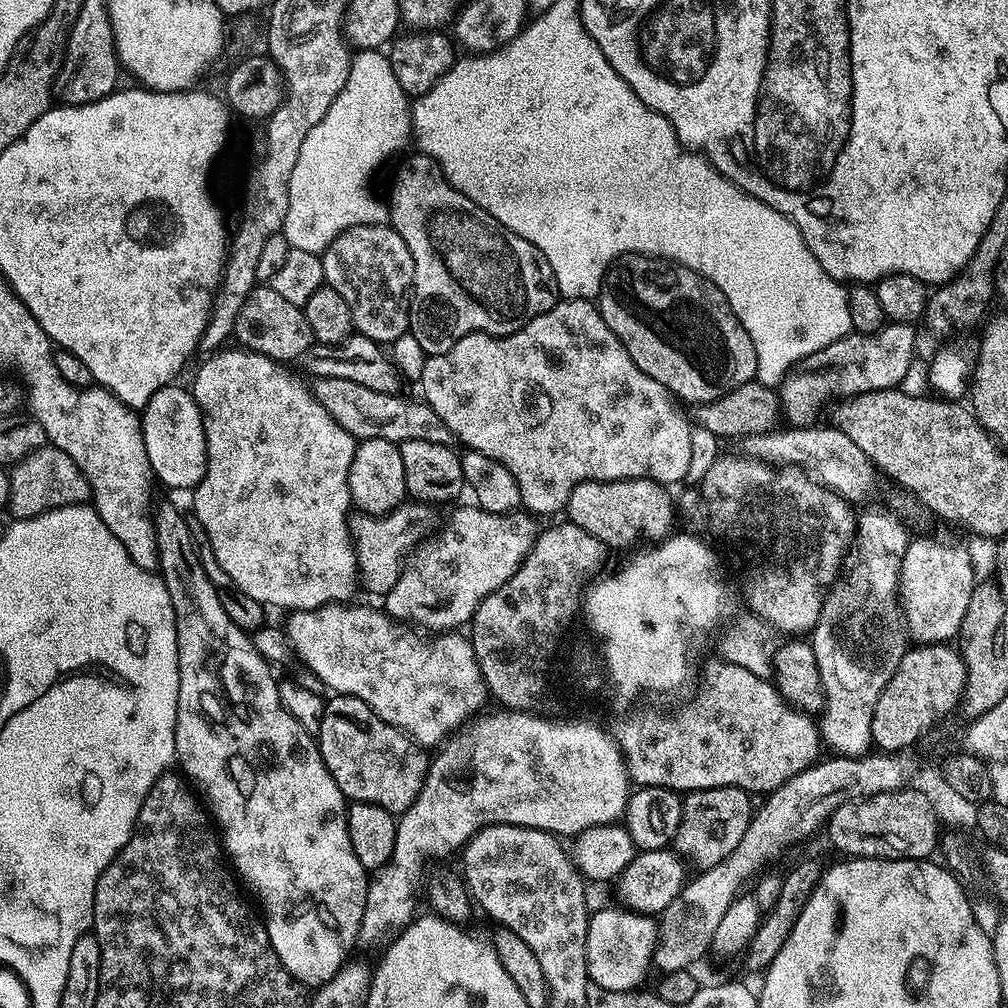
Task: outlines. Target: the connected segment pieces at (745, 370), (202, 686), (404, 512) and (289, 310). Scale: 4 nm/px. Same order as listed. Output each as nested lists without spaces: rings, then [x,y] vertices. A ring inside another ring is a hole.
[[[629,254],[623,257],[604,277],[604,285],[601,286],[598,297],[598,307],[606,326],[610,326],[610,330],[614,330],[618,342],[622,342],[622,346],[626,346],[626,354],[630,354],[630,358],[634,358],[634,366],[638,366],[638,370],[642,370],[642,374],[650,374],[650,378],[654,378],[654,382],[658,382],[668,392],[672,393],[677,401],[683,402],[685,400],[688,406],[709,404],[726,394],[730,394],[732,390],[738,390],[738,386],[751,384],[756,380],[758,358],[754,350],[754,342],[750,338],[750,334],[746,334],[742,322],[738,322],[730,302],[726,302],[724,292],[718,290],[718,286],[714,286],[714,282],[710,282],[702,274],[698,274],[682,264],[677,264],[675,260],[639,254]]]
[[[157,503],[152,513],[152,525],[154,526],[154,538],[156,539],[158,562],[160,563],[158,575],[164,581],[166,590],[170,594],[170,602],[174,606],[176,633],[178,634],[178,710],[176,711],[176,725],[174,726],[175,763],[178,768],[180,764],[181,770],[179,769],[179,771],[183,773],[187,783],[195,789],[199,799],[206,805],[207,811],[218,829],[223,851],[226,853],[235,875],[241,881],[244,879],[256,891],[256,896],[260,899],[261,909],[259,908],[259,911],[262,913],[264,929],[268,932],[274,954],[278,954],[282,966],[286,966],[289,974],[300,984],[303,984],[305,989],[321,988],[323,984],[330,982],[330,978],[334,978],[334,974],[338,974],[340,968],[349,963],[351,956],[348,955],[351,954],[352,947],[357,947],[360,939],[360,927],[362,926],[362,914],[366,910],[366,890],[368,889],[370,872],[369,869],[362,866],[362,862],[358,862],[358,854],[354,854],[354,846],[350,846],[346,797],[342,794],[342,790],[338,790],[334,778],[326,770],[314,736],[308,733],[300,722],[283,708],[283,704],[279,700],[278,677],[276,678],[275,674],[272,673],[275,672],[273,665],[260,657],[258,650],[252,645],[249,633],[233,622],[230,614],[226,614],[226,610],[222,610],[218,590],[210,582],[210,578],[202,566],[202,558],[196,549],[194,537],[190,535],[188,516],[185,513],[180,513],[172,504]]]
[[[405,502],[384,516],[356,514],[351,517],[350,531],[352,542],[356,546],[358,580],[363,587],[365,584],[376,598],[383,598],[390,591],[394,582],[398,582],[402,575],[402,569],[413,549],[423,545],[424,541],[433,535],[437,524],[436,516],[432,512],[435,511],[429,505]]]
[[[257,286],[250,298],[246,298],[242,310],[238,310],[234,340],[239,347],[277,362],[299,361],[314,343],[303,308],[282,298],[271,286]]]

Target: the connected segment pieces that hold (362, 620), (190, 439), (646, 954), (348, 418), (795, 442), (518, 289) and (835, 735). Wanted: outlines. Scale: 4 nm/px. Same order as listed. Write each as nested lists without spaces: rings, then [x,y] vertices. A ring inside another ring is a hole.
[[[328,604],[312,612],[289,611],[288,621],[282,624],[282,631],[288,637],[288,645],[295,659],[300,659],[326,687],[333,688],[333,693],[366,702],[366,706],[370,706],[372,713],[382,718],[382,722],[394,726],[425,750],[443,744],[467,721],[464,720],[467,716],[475,717],[485,707],[484,700],[489,699],[488,688],[480,673],[472,641],[467,635],[449,630],[428,638],[432,640],[423,640],[412,632],[404,632],[405,625],[393,620],[379,607],[352,607],[356,606]]]
[[[169,386],[158,390],[150,398],[150,402],[142,410],[140,425],[144,431],[144,441],[146,442],[146,458],[152,467],[153,477],[160,480],[168,488],[188,488],[195,490],[202,482],[206,474],[206,434],[204,433],[204,419],[200,413],[200,407],[192,397],[191,391],[187,387],[176,388]]]
[[[624,906],[600,908],[591,913],[586,930],[588,979],[593,985],[611,992],[630,992],[653,971],[658,924],[651,915],[629,911]]]
[[[325,376],[317,379],[314,394],[326,406],[326,410],[348,431],[357,441],[370,438],[386,438],[391,444],[401,444],[411,440],[422,442],[438,442],[451,445],[454,437],[450,426],[434,414],[434,410],[423,399],[407,400],[404,394],[379,392],[370,390],[370,386],[358,386],[358,382],[350,382],[346,378],[330,378]]]
[[[788,426],[785,432],[773,430],[762,436],[746,436],[742,440],[742,452],[754,460],[763,460],[773,466],[787,466],[803,470],[811,479],[817,480],[825,488],[843,496],[845,500],[855,501],[855,496],[864,496],[872,488],[878,477],[878,469],[857,444],[846,438],[842,430],[835,426]]]
[[[415,155],[410,157],[397,170],[396,181],[392,184],[392,197],[387,197],[386,203],[390,213],[391,226],[402,236],[402,240],[406,242],[414,258],[409,329],[414,334],[414,338],[418,338],[422,350],[426,350],[429,356],[437,356],[446,350],[450,350],[450,346],[454,346],[454,342],[458,342],[463,336],[469,336],[471,332],[485,332],[491,336],[508,336],[511,332],[517,332],[522,326],[526,326],[526,322],[530,322],[538,314],[553,308],[558,302],[558,293],[554,270],[547,258],[534,245],[526,242],[526,238],[518,238],[518,234],[514,234],[514,230],[502,226],[502,222],[498,222],[498,218],[494,218],[494,214],[482,210],[482,206],[478,206],[478,202],[474,202],[469,196],[452,187],[448,183],[447,177],[444,176],[444,171],[440,168],[439,162],[433,156]]]
[[[868,508],[859,513],[856,522],[854,547],[846,557],[846,567],[834,587],[824,598],[820,620],[810,633],[810,646],[818,662],[818,674],[822,678],[824,710],[819,713],[820,739],[828,744],[837,756],[863,756],[873,747],[872,719],[874,706],[886,690],[886,682],[898,670],[910,637],[904,623],[902,605],[898,599],[900,567],[910,545],[908,528],[892,512],[884,508]]]

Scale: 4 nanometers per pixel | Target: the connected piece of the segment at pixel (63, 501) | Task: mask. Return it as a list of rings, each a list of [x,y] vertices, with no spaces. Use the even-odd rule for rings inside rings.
[[[45,446],[30,454],[19,464],[15,465],[10,472],[10,498],[8,499],[7,511],[18,520],[25,520],[31,516],[37,516],[43,512],[49,512],[52,508],[61,508],[67,504],[88,504],[92,491],[78,466],[74,466],[74,458],[62,450]]]

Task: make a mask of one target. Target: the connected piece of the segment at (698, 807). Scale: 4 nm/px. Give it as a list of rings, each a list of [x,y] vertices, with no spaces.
[[[714,787],[702,791],[693,789],[683,797],[683,820],[673,840],[673,849],[690,864],[696,864],[697,869],[703,870],[717,865],[738,846],[742,836],[746,834],[754,811],[754,803],[752,804],[751,800],[751,795],[738,787]]]

